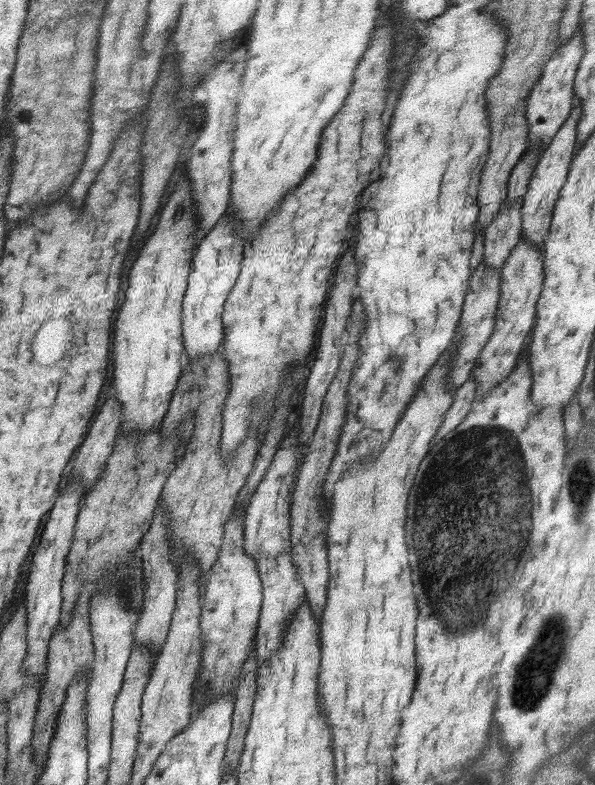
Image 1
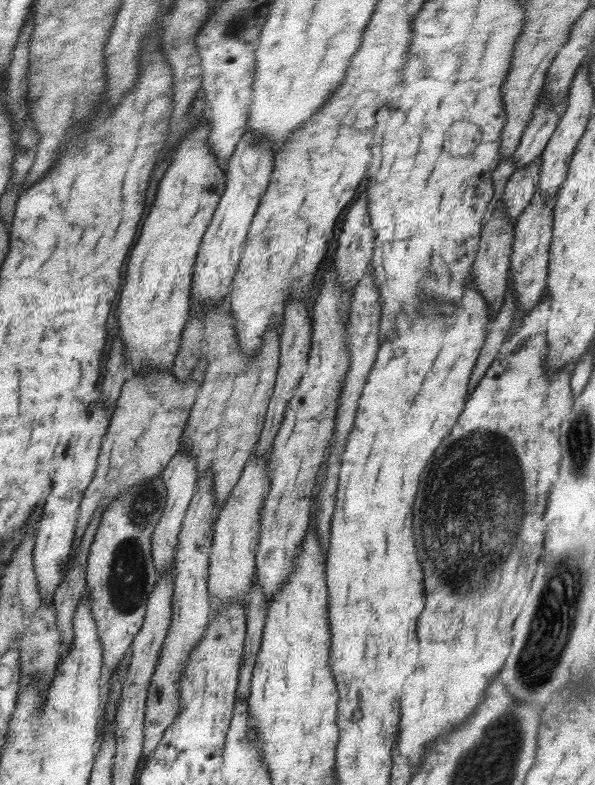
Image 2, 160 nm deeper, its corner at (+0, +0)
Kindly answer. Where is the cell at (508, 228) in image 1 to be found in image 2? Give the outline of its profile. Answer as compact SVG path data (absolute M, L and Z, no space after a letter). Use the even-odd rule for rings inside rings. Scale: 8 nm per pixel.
M541 155L526 168L515 170L506 183L502 202L507 208L507 215L514 222L535 197L540 182L540 165Z

